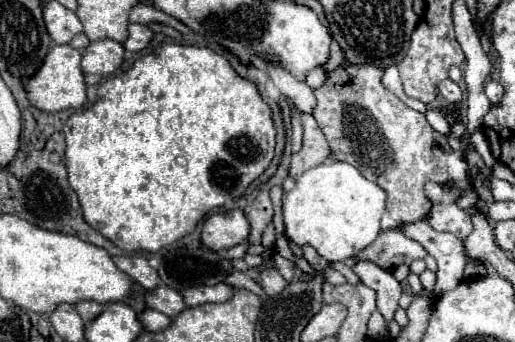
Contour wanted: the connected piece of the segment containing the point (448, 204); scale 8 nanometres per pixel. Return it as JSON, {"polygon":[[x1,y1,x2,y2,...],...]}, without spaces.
{"polygon":[[428,182,426,194,436,202,436,206,432,206,432,214,426,218,434,230,452,232,458,238,466,238,472,232,472,220,456,206,456,198,452,198,452,184]]}

